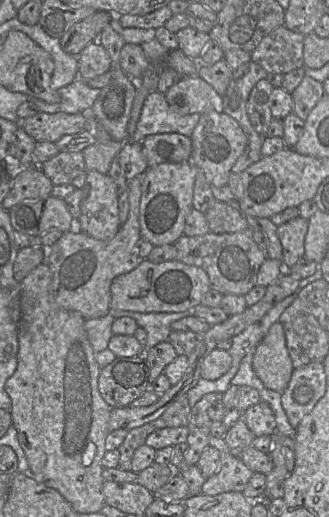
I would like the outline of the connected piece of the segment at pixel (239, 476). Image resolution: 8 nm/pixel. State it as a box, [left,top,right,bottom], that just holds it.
[202,435,254,496]

